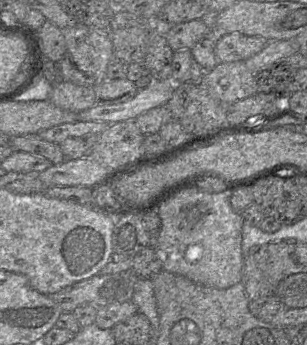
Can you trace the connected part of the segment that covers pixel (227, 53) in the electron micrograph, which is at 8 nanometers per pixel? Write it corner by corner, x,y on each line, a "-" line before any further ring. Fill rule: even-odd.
226,33
215,44
215,54
219,62
245,61
259,53
268,42
260,36

